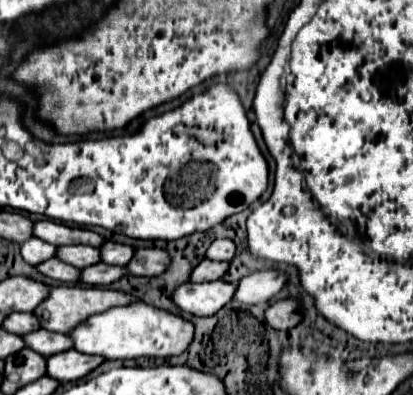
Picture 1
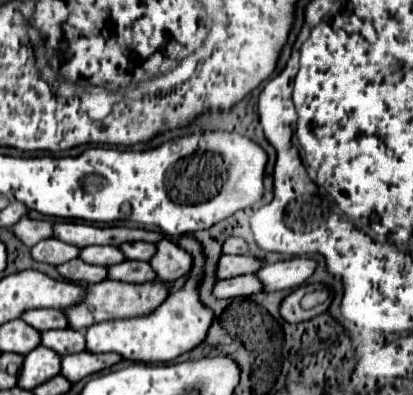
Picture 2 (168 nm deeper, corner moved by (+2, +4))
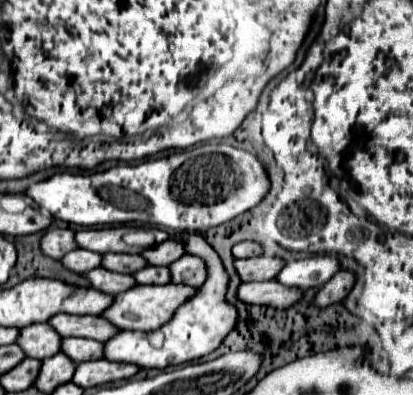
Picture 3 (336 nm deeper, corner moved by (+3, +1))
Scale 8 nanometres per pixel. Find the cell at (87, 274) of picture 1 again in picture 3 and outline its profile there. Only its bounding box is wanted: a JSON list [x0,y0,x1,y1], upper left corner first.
[134,266,170,284]

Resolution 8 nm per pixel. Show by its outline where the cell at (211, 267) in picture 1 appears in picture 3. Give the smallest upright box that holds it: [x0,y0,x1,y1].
[234,256,284,282]

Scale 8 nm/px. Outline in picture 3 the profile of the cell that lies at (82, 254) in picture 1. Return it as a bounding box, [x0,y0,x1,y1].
[102,252,146,274]

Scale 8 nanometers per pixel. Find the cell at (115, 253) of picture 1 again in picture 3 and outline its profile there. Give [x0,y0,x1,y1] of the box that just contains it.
[140,240,184,266]

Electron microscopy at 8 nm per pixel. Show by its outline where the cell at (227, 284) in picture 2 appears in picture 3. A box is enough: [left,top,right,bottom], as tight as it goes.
[236,280,302,308]

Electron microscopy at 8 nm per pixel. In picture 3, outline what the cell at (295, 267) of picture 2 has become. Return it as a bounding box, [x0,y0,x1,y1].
[276,256,338,290]

